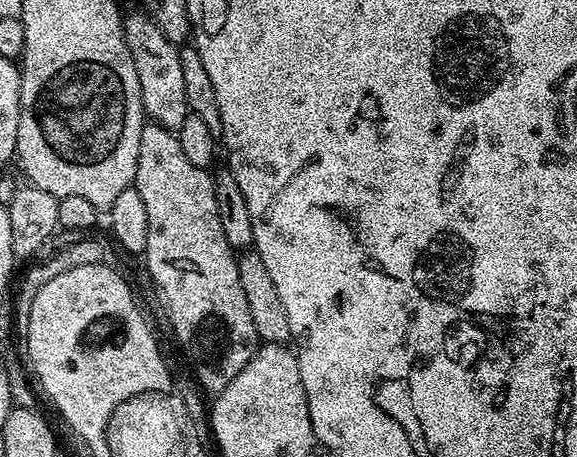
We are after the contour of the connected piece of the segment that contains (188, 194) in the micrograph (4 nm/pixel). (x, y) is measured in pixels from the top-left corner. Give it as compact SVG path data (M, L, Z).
M143 122L140 133L140 157L136 157L136 177L133 187L144 200L148 213L148 249L144 256L146 271L158 286L158 299L166 310L166 319L174 330L174 339L182 346L203 392L218 395L230 384L232 377L248 365L260 346L252 313L248 313L248 297L240 286L238 255L224 237L216 207L215 176L207 168L192 165L184 149L180 149L177 134L159 123Z

